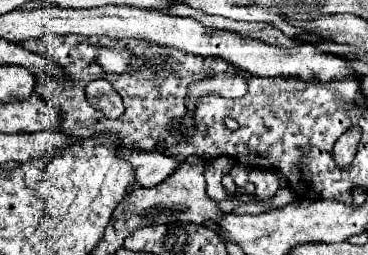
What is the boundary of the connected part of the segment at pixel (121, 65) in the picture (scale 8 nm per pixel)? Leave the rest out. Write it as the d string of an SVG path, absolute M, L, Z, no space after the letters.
M103 49L103 51L99 51L99 63L101 63L101 67L107 71L107 73L123 73L125 71L125 67L127 67L127 63L129 63L129 59L127 59L129 55L125 53L125 51L113 51L113 49Z

